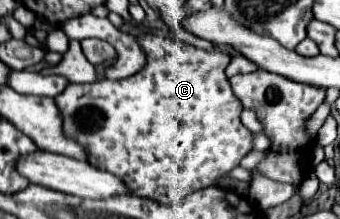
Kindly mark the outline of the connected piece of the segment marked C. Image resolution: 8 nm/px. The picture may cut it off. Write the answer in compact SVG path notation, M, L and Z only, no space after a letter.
M141 33L137 35L137 43L141 45L143 53L145 53L145 65L141 71L137 71L135 75L121 79L121 81L95 81L95 83L85 83L85 85L75 85L71 83L61 97L55 97L57 107L61 109L61 117L63 117L63 133L69 139L75 139L79 145L83 145L85 153L89 153L87 163L89 165L97 165L97 169L109 169L109 173L113 173L115 177L121 177L121 181L125 181L125 185L129 185L129 195L133 197L145 197L157 203L173 203L173 201L181 201L183 197L187 197L189 193L215 185L217 179L225 173L229 173L231 169L235 169L241 161L241 157L245 157L251 151L251 131L247 127L243 127L239 115L241 115L241 101L233 95L229 81L225 77L225 67L229 63L229 57L217 51L203 51L197 49L193 45L187 45L183 41L177 41L173 37L161 37L161 35L153 35L153 33Z

